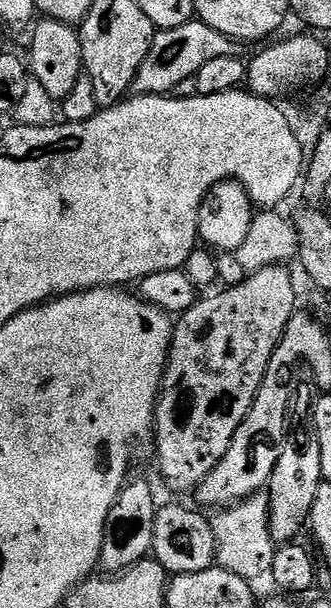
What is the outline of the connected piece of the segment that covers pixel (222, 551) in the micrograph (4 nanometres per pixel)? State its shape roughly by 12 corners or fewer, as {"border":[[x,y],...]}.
{"border":[[252,495],[212,516],[216,566],[266,578],[275,542],[269,500]]}

